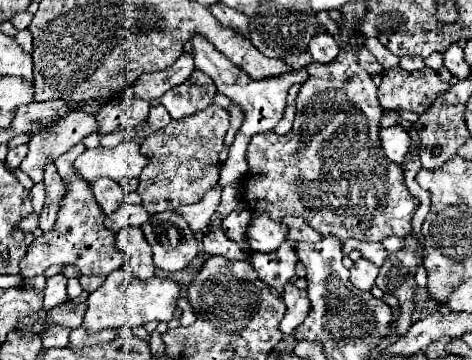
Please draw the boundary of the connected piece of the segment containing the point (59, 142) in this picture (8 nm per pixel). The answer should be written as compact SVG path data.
M80 110L72 112L68 114L68 118L62 118L50 128L44 128L32 136L28 144L30 152L20 164L20 168L32 178L32 182L42 182L44 166L48 164L48 160L54 162L68 148L82 142L82 138L86 138L92 132L96 132L94 116L80 114Z

